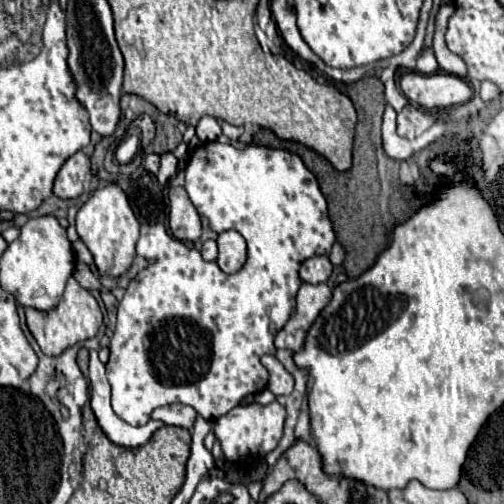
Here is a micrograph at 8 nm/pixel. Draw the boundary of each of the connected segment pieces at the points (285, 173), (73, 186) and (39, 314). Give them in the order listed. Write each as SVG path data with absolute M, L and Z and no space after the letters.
M221 142L201 144L185 168L185 190L197 212L209 220L211 230L217 234L237 230L247 240L251 262L245 262L235 274L225 274L215 262L203 262L195 248L187 248L167 234L163 224L141 225L137 254L147 258L149 266L129 282L119 302L117 328L109 344L111 356L107 362L113 410L133 426L145 424L151 410L173 402L191 406L211 422L235 408L247 394L261 392L269 374L261 366L259 356L275 354L273 338L295 308L295 294L301 286L299 266L311 256L329 254L335 244L327 200L315 176L293 152L255 144L245 148Z
M83 152L73 154L59 170L57 178L55 178L55 186L53 186L53 194L69 200L69 198L77 198L83 192L83 180L91 170L91 162Z
M73 276L67 280L67 286L65 286L65 292L63 292L59 306L51 308L47 312L27 308L25 316L27 316L27 326L29 326L31 334L35 336L43 354L47 354L47 356L59 356L63 350L75 346L77 342L93 338L97 334L101 322L103 322L103 314L101 314L97 300Z

